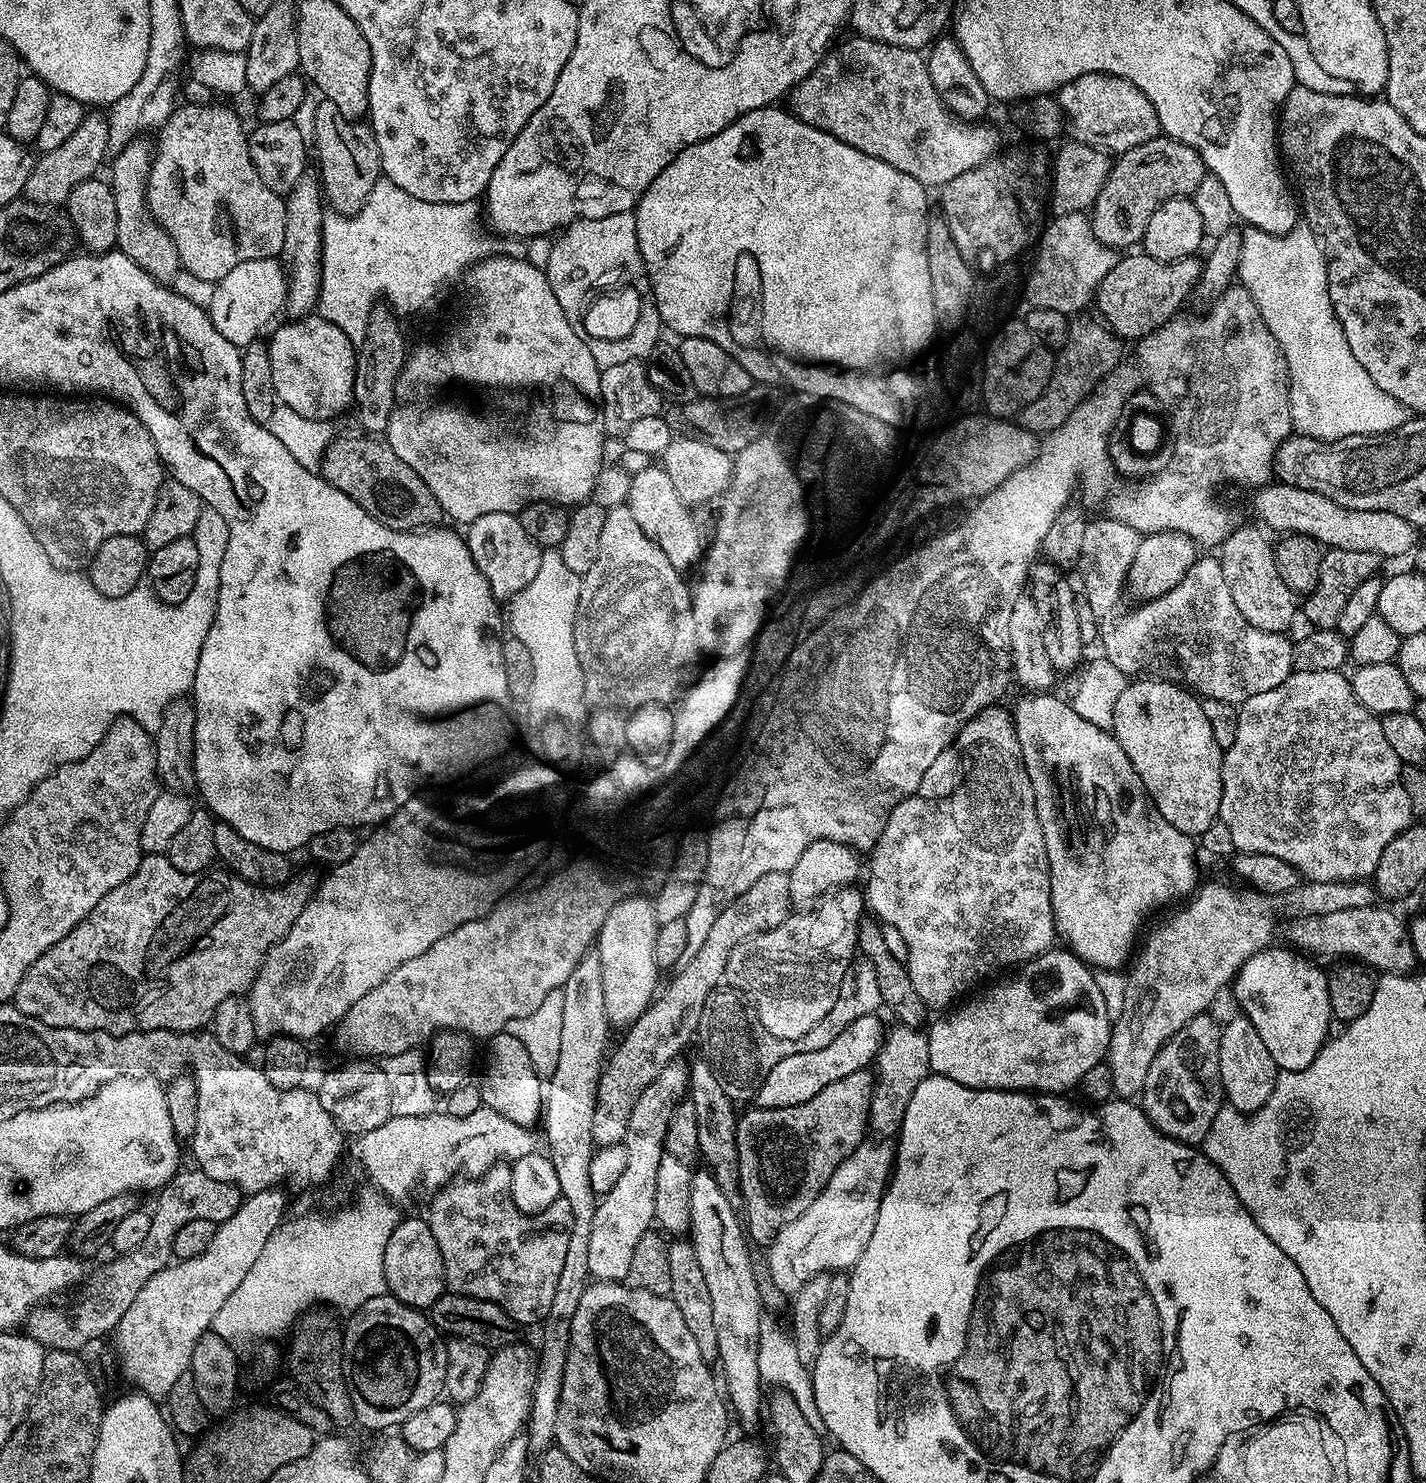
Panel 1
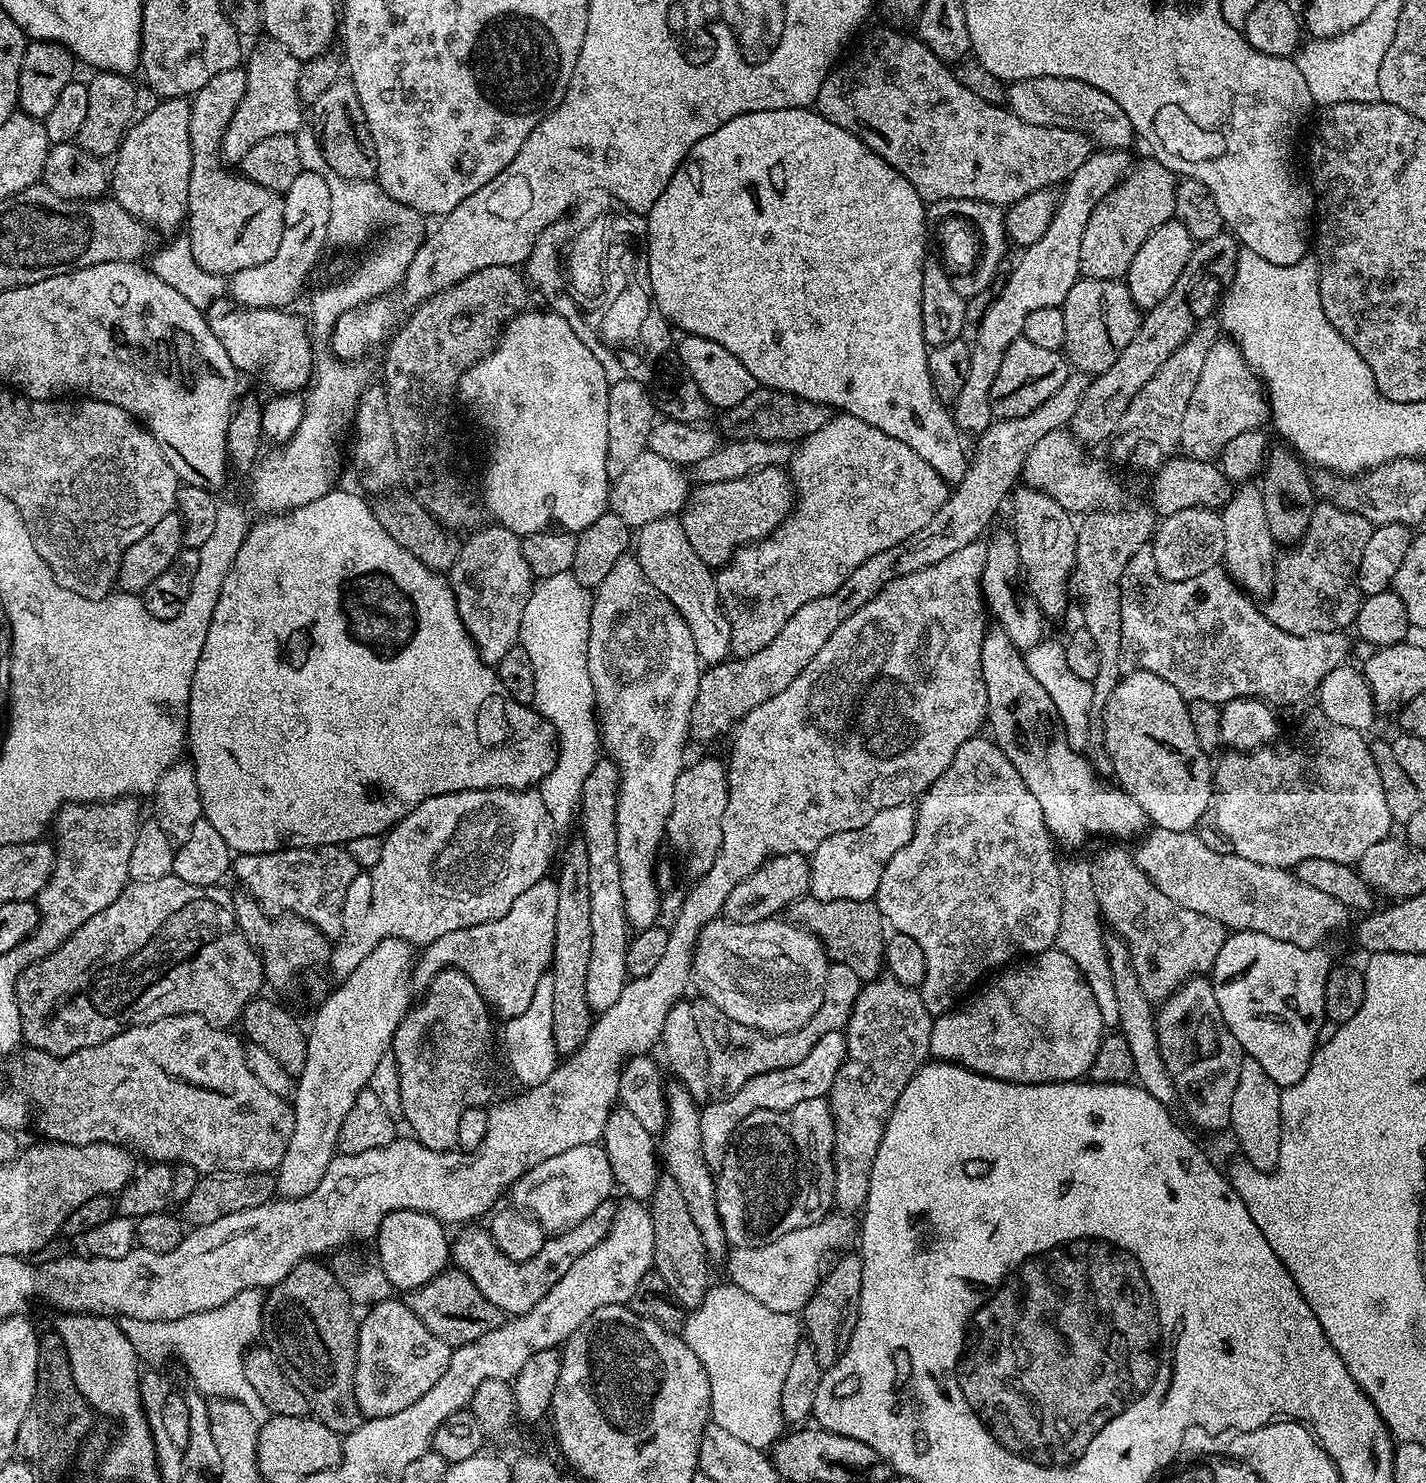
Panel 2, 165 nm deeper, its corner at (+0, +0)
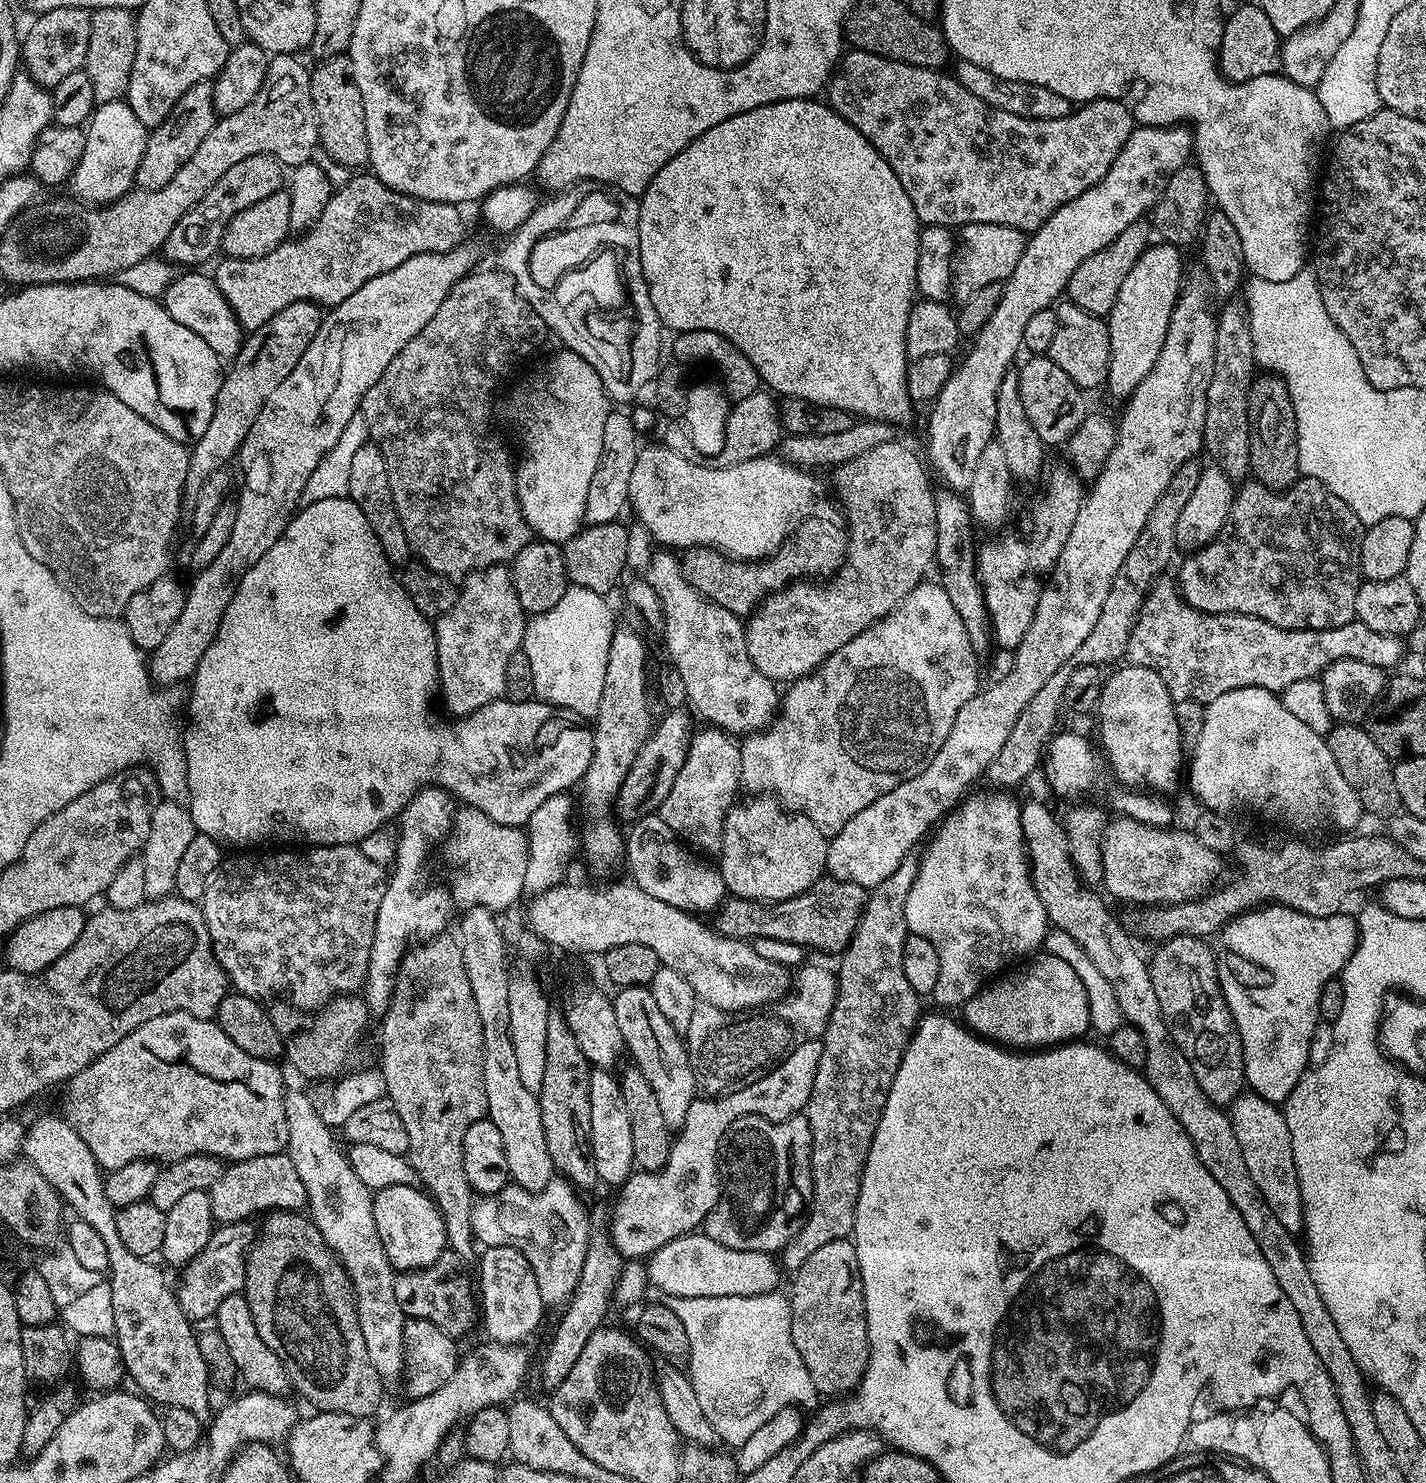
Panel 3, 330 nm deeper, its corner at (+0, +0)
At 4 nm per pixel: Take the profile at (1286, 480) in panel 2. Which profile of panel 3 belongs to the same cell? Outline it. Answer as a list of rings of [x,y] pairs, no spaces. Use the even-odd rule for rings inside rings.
[[[1260,374],[1253,379],[1248,395],[1248,421],[1251,475],[1272,491],[1283,492],[1299,480],[1302,473],[1298,462],[1298,422],[1294,402],[1279,374]]]

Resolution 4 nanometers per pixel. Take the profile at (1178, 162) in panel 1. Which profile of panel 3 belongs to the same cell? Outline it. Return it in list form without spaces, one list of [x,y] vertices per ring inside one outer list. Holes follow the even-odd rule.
[[[1138,220],[1126,226],[1126,230],[1122,230],[1122,234],[1114,238],[1114,242],[1110,242],[1110,246],[1098,250],[1098,254],[1090,254],[1090,258],[1086,258],[1086,262],[1082,262],[1082,266],[1078,266],[1074,274],[1070,274],[1066,289],[1067,299],[1072,299],[1076,303],[1073,305],[1081,312],[1089,312],[1101,318],[1107,317],[1118,298],[1118,290],[1122,290],[1126,274],[1130,274],[1134,262],[1138,262],[1138,258],[1148,248],[1148,232],[1150,236],[1149,225],[1144,220]]]

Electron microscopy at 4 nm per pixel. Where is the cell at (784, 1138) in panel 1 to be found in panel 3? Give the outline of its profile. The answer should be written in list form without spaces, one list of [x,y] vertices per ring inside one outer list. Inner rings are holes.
[[[801,1114],[799,1116],[791,1116],[785,1120],[767,1120],[761,1116],[743,1116],[742,1118],[738,1118],[728,1127],[726,1134],[722,1134],[718,1159],[720,1162],[720,1197],[714,1206],[714,1210],[710,1210],[710,1214],[704,1219],[704,1223],[702,1225],[704,1235],[714,1238],[714,1242],[722,1242],[722,1246],[730,1246],[730,1250],[754,1250],[755,1252],[767,1252],[769,1254],[779,1253],[796,1235],[800,1233],[800,1228],[804,1225],[806,1219],[804,1211],[807,1209],[812,1198],[812,1135],[810,1134],[810,1126],[808,1125],[807,1115]]]

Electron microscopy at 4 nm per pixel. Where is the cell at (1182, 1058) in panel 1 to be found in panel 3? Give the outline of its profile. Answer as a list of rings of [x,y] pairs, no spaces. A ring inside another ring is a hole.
[[[1172,936],[1163,941],[1153,954],[1148,964],[1150,982],[1154,982],[1154,994],[1158,994],[1158,1006],[1162,1006],[1162,1018],[1166,1022],[1166,1030],[1170,1030],[1170,1038],[1178,1046],[1178,1050],[1190,1062],[1190,1070],[1194,1070],[1194,1078],[1198,1078],[1198,1086],[1202,1086],[1202,1094],[1210,1098],[1210,1102],[1221,1106],[1231,1105],[1232,1101],[1245,1091],[1244,1055],[1242,1042],[1232,1020],[1230,1010],[1226,1006],[1226,998],[1220,989],[1220,966],[1217,953],[1207,939],[1198,936]]]

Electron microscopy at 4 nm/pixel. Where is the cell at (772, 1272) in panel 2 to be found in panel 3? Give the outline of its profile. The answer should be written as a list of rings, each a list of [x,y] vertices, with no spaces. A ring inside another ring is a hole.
[[[703,1231],[689,1232],[662,1246],[653,1256],[647,1257],[648,1282],[664,1296],[686,1298],[722,1298],[723,1296],[753,1296],[771,1292],[777,1287],[781,1269],[767,1252],[730,1250],[722,1242],[705,1236]]]

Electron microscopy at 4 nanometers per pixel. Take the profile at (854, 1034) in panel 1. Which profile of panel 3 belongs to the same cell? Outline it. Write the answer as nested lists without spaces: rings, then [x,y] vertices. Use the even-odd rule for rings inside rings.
[[[807,1040],[797,1046],[789,1056],[785,1056],[779,1064],[765,1072],[758,1082],[750,1082],[742,1090],[731,1092],[715,1098],[697,1098],[693,1100],[690,1110],[686,1110],[686,1122],[675,1133],[670,1156],[666,1158],[666,1166],[657,1172],[633,1171],[625,1184],[619,1185],[616,1205],[610,1208],[610,1219],[606,1231],[618,1254],[628,1262],[636,1262],[641,1258],[653,1256],[666,1242],[679,1236],[687,1236],[703,1225],[704,1219],[714,1210],[720,1197],[720,1139],[726,1134],[728,1127],[743,1116],[761,1116],[767,1120],[785,1120],[791,1116],[799,1116],[807,1109],[810,1090],[814,1086],[814,1074],[818,1074],[818,1058],[822,1058],[820,1040]]]

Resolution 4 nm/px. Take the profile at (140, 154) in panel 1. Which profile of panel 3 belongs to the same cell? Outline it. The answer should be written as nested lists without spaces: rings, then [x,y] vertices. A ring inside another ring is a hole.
[[[203,80],[190,86],[190,90],[186,90],[186,94],[182,94],[182,98],[178,98],[174,110],[170,110],[167,118],[159,126],[149,131],[142,162],[138,162],[135,187],[158,190],[162,186],[166,186],[170,182],[170,178],[174,178],[174,174],[178,174],[178,170],[182,166],[186,166],[186,162],[190,162],[190,154],[194,154],[194,150],[198,150],[198,146],[202,146],[202,138],[206,138],[206,134],[210,134],[217,119],[211,83]]]

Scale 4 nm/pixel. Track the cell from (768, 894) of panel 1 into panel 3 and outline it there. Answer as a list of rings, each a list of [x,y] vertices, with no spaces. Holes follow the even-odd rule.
[[[752,794],[745,804],[733,803],[728,809],[718,853],[718,867],[732,896],[757,902],[789,900],[814,886],[825,875],[828,866],[829,837],[802,812],[789,812],[779,799],[768,794]]]

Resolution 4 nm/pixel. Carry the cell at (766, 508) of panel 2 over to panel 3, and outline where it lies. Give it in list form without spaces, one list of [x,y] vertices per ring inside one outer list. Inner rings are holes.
[[[809,515],[807,520],[800,521],[796,531],[785,540],[784,544],[778,551],[765,559],[755,562],[745,562],[742,560],[733,560],[717,552],[715,548],[690,548],[683,553],[680,560],[680,569],[686,578],[686,582],[690,582],[690,586],[694,586],[708,600],[712,600],[718,606],[722,606],[726,610],[735,614],[735,616],[744,618],[756,611],[761,600],[765,596],[778,592],[782,588],[787,588],[789,584],[801,578],[828,578],[839,572],[848,554],[848,541],[850,532],[843,523],[840,524],[832,516],[816,516]]]

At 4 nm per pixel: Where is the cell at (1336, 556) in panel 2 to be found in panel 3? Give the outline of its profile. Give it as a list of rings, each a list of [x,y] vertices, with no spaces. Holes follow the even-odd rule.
[[[1301,475],[1299,480],[1292,483],[1283,492],[1274,492],[1271,488],[1260,484],[1254,478],[1248,478],[1235,489],[1232,498],[1232,509],[1222,526],[1222,530],[1213,538],[1205,548],[1199,549],[1183,558],[1184,565],[1180,568],[1180,580],[1178,587],[1181,596],[1190,606],[1194,606],[1203,612],[1218,614],[1236,614],[1238,616],[1253,616],[1262,618],[1279,628],[1289,628],[1290,630],[1322,630],[1323,628],[1337,628],[1346,626],[1356,620],[1356,607],[1354,598],[1358,598],[1358,590],[1362,583],[1360,575],[1360,543],[1364,537],[1365,525],[1360,523],[1358,514],[1338,498],[1338,494],[1331,492],[1322,481],[1313,476]]]

